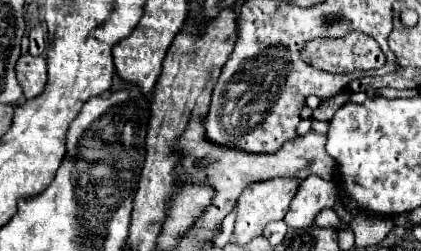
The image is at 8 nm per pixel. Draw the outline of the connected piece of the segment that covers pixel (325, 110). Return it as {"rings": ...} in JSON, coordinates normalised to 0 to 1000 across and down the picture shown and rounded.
{"rings":[[[803,371],[803,378],[793,378],[789,394],[779,394],[779,402],[770,402],[751,442],[746,442],[746,474],[755,474],[755,482],[784,482],[789,466],[793,466],[793,450],[827,402],[827,386],[831,386],[831,371]]]}

